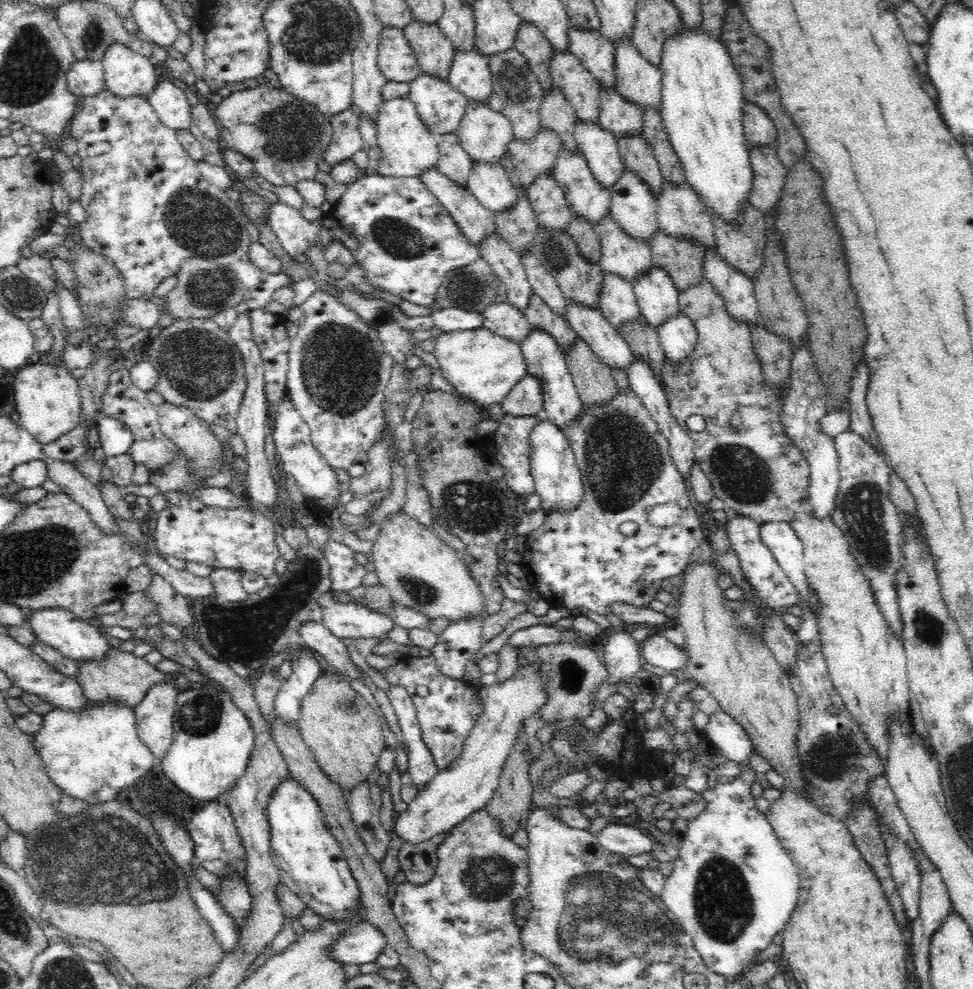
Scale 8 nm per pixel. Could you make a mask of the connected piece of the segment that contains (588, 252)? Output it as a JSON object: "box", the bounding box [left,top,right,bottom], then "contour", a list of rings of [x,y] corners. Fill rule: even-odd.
{"box":[566,215,601,264],"contour":[[[574,215],[568,222],[566,231],[576,242],[580,254],[587,259],[588,263],[597,264],[601,259],[601,242],[593,225]]]}

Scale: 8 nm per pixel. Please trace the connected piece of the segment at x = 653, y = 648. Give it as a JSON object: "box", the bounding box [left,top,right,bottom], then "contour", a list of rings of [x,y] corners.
{"box":[640,636,689,671],"contour":[[[650,636],[640,644],[642,661],[652,666],[675,671],[689,662],[685,647],[674,647],[664,636]]]}

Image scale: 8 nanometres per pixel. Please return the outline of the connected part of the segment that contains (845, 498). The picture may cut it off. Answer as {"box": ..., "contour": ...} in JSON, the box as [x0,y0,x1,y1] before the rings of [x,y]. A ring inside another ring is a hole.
{"box":[831,430,904,642],"contour":[[[846,430],[834,438],[834,446],[839,454],[839,486],[836,496],[836,508],[831,521],[844,533],[859,570],[870,581],[871,589],[880,608],[880,613],[888,621],[896,639],[903,642],[903,623],[898,608],[896,592],[896,574],[904,568],[902,565],[902,544],[904,544],[904,525],[899,510],[889,497],[889,474],[893,471],[884,452],[876,450],[863,438]]]}

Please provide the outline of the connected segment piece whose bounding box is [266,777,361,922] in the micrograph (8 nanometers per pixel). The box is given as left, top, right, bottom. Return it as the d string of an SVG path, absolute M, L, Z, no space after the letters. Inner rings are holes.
M290 777L278 782L272 790L272 796L266 806L270 829L272 861L280 870L280 880L289 890L296 894L301 902L318 913L323 920L348 920L352 916L352 908L361 902L358 883L352 875L347 860L340 848L340 843L331 833L325 821L324 813L318 801L296 779Z

